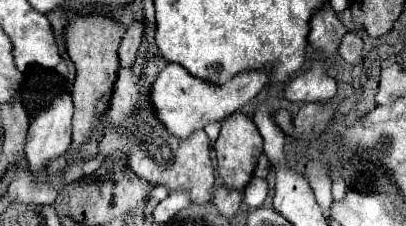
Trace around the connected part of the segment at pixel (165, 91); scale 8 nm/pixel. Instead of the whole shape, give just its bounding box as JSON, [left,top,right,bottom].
[153,64,269,138]

